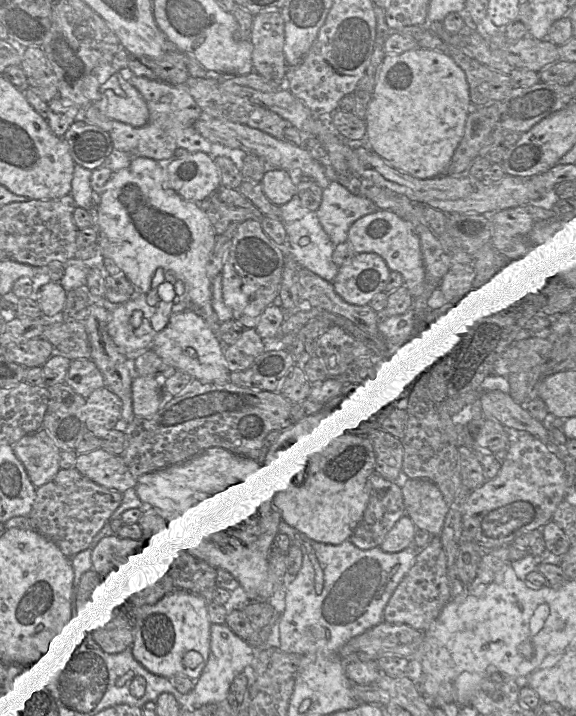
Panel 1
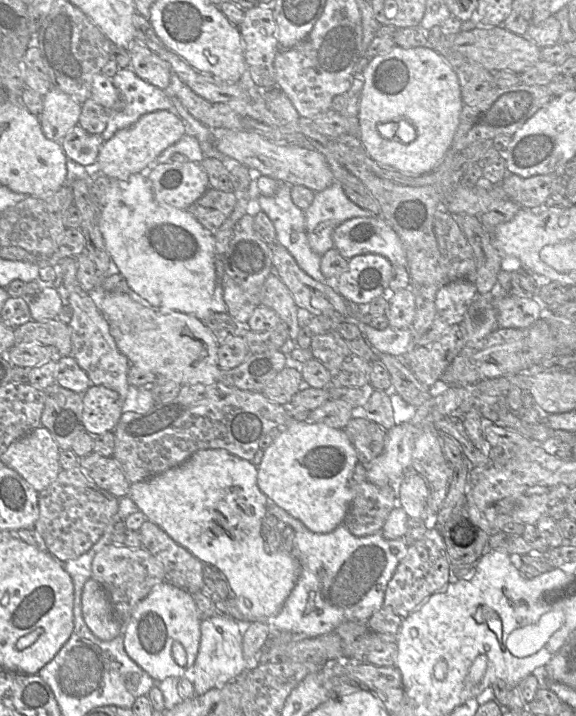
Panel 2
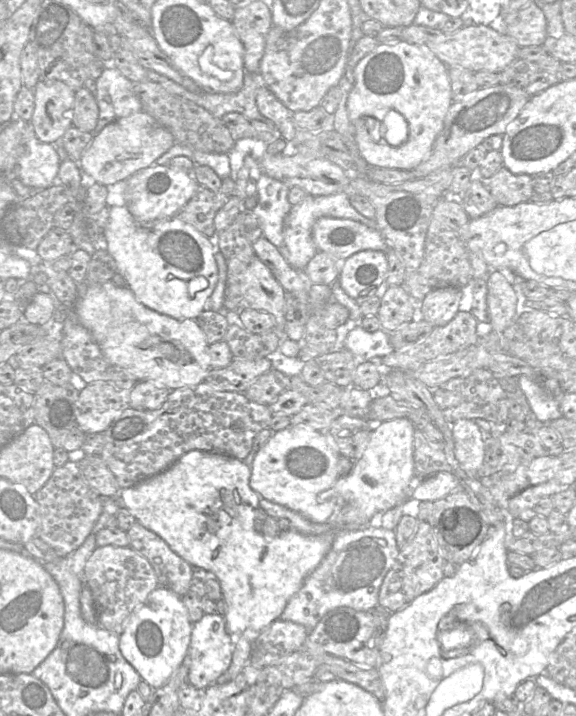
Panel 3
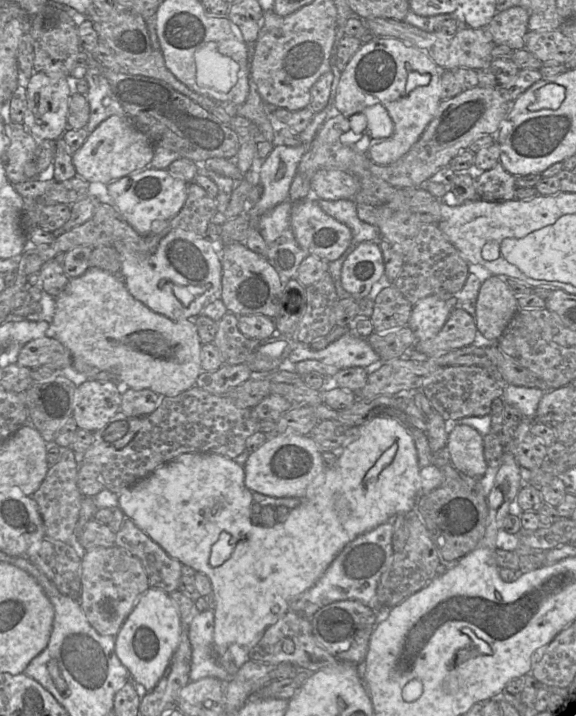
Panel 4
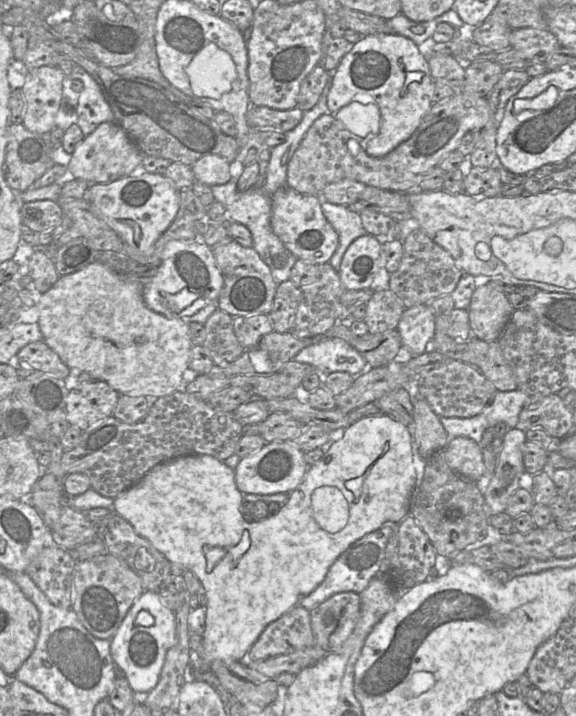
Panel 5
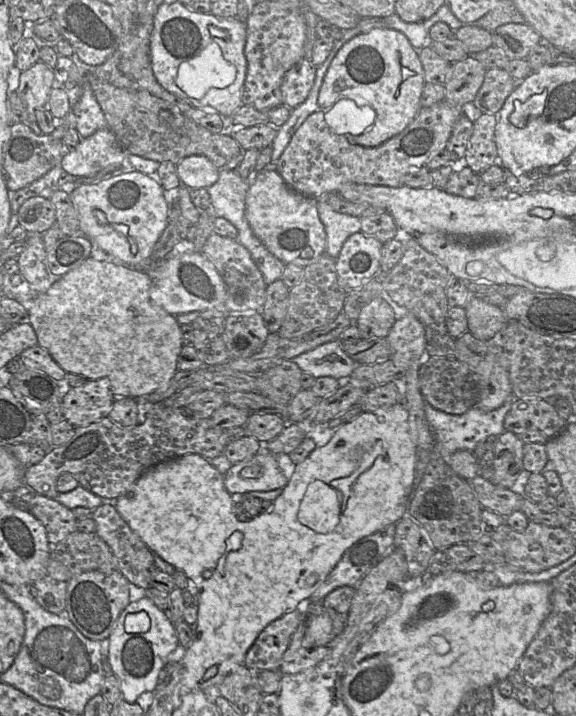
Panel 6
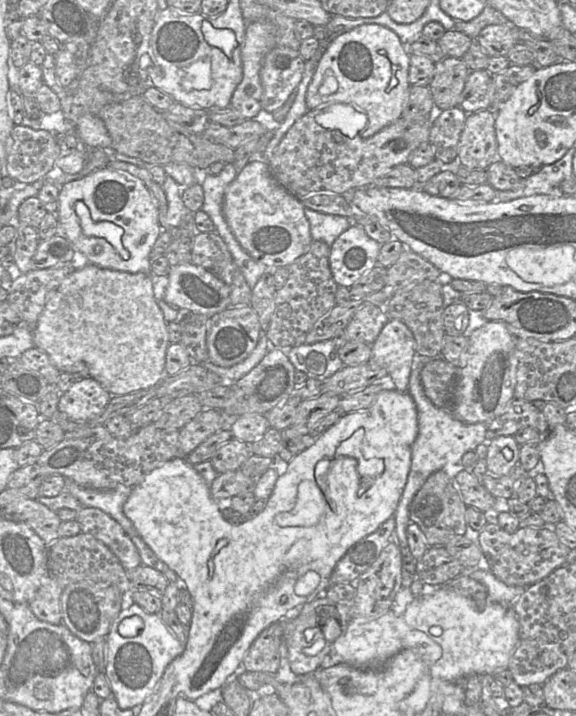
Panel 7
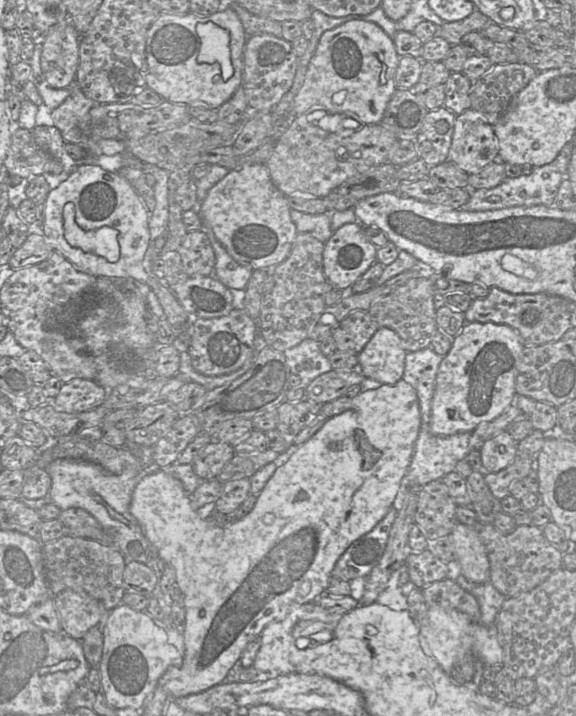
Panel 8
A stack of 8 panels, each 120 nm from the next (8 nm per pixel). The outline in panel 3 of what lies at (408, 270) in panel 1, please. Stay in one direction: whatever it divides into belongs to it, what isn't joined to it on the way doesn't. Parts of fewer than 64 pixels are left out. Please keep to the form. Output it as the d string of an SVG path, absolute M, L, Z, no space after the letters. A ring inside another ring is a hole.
M321 217L313 226L312 237L318 251L326 252L339 261L359 251L385 252L389 248L378 229L351 219Z

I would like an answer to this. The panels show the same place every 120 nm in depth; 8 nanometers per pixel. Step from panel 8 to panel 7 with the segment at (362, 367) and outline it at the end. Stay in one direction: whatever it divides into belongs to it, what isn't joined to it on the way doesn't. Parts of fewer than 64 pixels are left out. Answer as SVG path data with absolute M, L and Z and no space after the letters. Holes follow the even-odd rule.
M390 319L371 346L370 361L387 371L398 391L408 392L414 356L411 330L402 321Z

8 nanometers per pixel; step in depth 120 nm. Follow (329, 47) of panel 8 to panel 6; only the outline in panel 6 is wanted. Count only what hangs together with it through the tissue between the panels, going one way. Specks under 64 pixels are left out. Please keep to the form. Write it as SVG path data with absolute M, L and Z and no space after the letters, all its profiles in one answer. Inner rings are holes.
M373 28L366 33L359 34L353 37L352 39L347 41L337 52L336 56L332 60L324 76L324 79L318 94L318 104L321 110L326 110L341 99L351 99L355 101L358 105L370 106L375 111L376 118L374 123L371 126L367 127L362 134L360 134L362 138L359 140L358 144L364 147L376 147L384 143L388 139L401 133L412 122L412 120L415 118L415 116L421 109L420 97L421 97L422 90L425 84L426 82L424 79L424 70L423 70L421 61L419 59L418 50L411 45L408 38L398 30L388 29L388 28Z

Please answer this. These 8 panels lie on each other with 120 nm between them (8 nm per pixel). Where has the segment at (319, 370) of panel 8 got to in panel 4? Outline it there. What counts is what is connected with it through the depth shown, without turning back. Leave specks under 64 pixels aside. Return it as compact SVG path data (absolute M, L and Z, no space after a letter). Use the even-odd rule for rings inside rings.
M349 332L322 350L314 350L310 345L297 342L288 359L297 363L304 360L319 360L338 369L363 367L380 360L368 341L356 332Z

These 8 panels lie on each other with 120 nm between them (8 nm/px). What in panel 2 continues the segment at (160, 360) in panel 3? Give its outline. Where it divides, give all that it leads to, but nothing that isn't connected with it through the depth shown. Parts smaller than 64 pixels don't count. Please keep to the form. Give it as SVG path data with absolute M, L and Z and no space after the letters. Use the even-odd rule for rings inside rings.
M104 293L98 296L98 307L108 321L118 349L131 365L171 379L181 386L218 381L219 344L211 330L198 318L181 312L161 313L154 307L135 302L128 293Z

